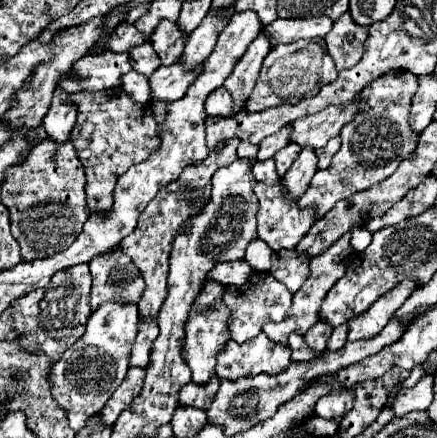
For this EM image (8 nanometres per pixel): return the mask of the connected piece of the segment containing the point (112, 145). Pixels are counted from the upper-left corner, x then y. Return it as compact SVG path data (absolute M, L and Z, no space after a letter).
M103 91L99 93L81 93L77 97L69 97L69 103L77 105L77 123L71 131L71 143L77 149L77 157L81 159L87 175L87 207L91 211L107 211L111 207L111 193L117 180L131 165L145 161L153 149L159 145L157 137L157 121L149 105L141 105L127 97L123 91L115 99L107 99Z

